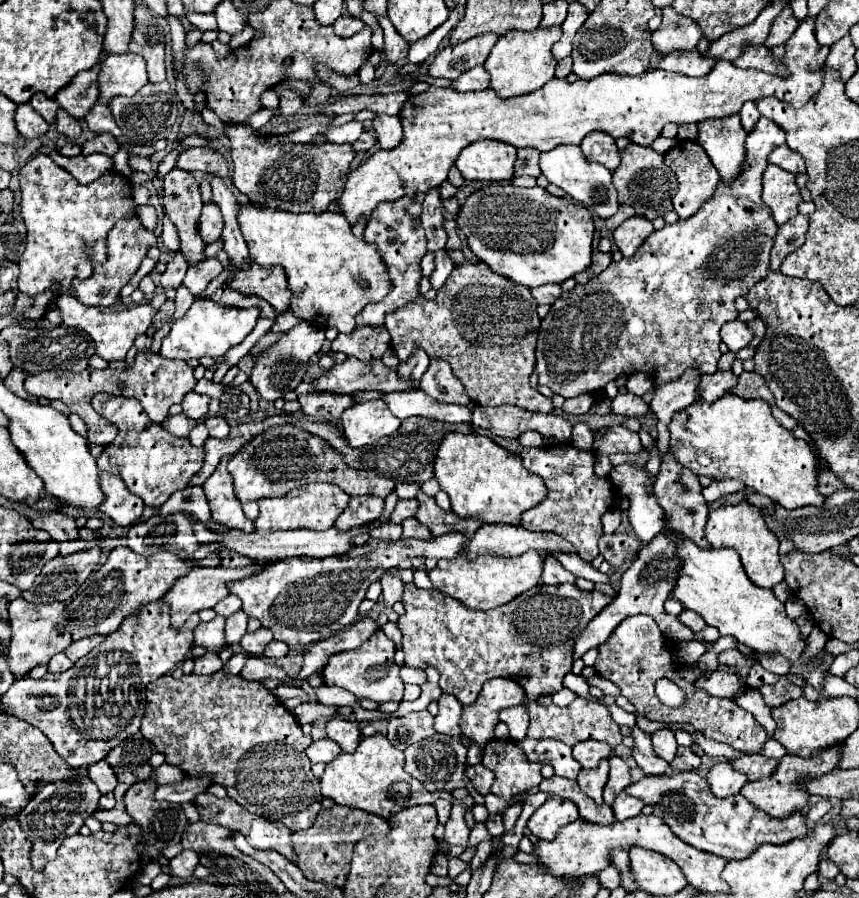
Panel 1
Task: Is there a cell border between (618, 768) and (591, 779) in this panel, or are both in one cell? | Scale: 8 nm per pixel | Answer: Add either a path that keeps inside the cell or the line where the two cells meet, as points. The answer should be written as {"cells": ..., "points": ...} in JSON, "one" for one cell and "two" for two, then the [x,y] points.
{"cells":"two","points":[[604,806],[603,791],[606,787],[606,782],[608,781],[610,771],[609,757]]}

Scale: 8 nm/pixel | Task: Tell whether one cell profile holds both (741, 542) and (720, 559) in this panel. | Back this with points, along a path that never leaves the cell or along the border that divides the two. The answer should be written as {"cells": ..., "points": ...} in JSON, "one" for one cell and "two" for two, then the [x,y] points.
{"cells":"two","points":[[709,547],[713,549],[729,548],[736,550],[740,555],[748,578],[756,586],[760,586],[760,588],[772,589]]}

